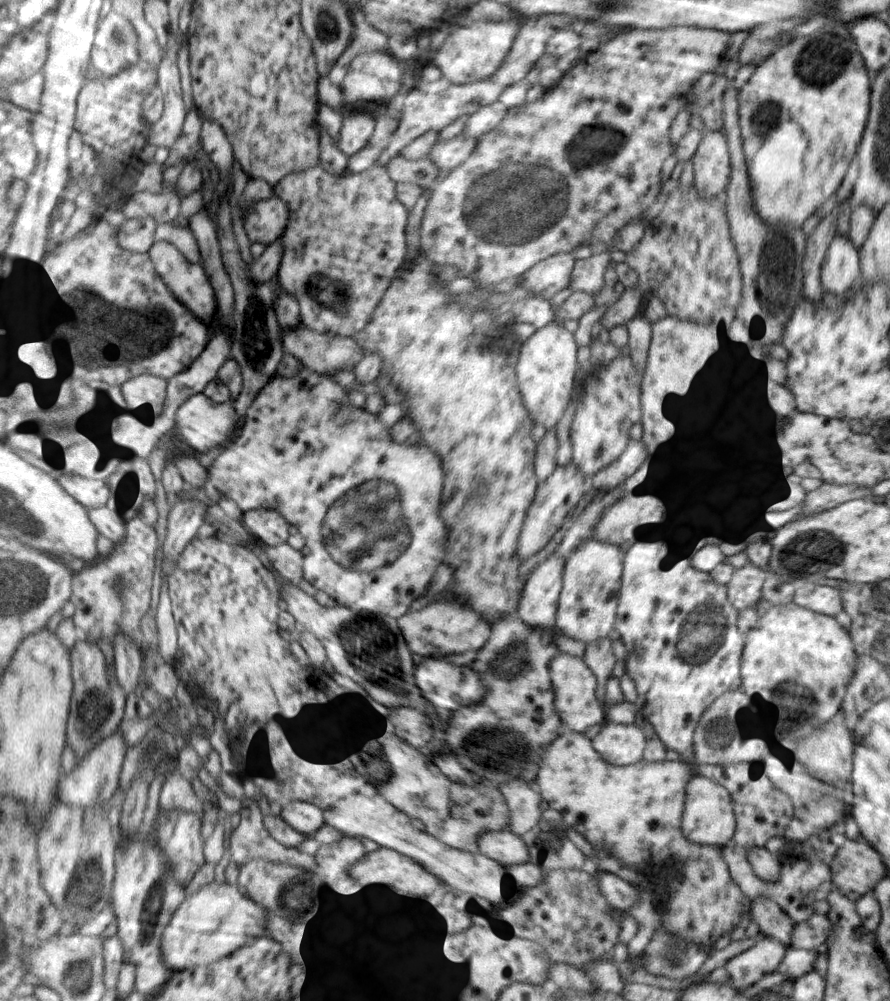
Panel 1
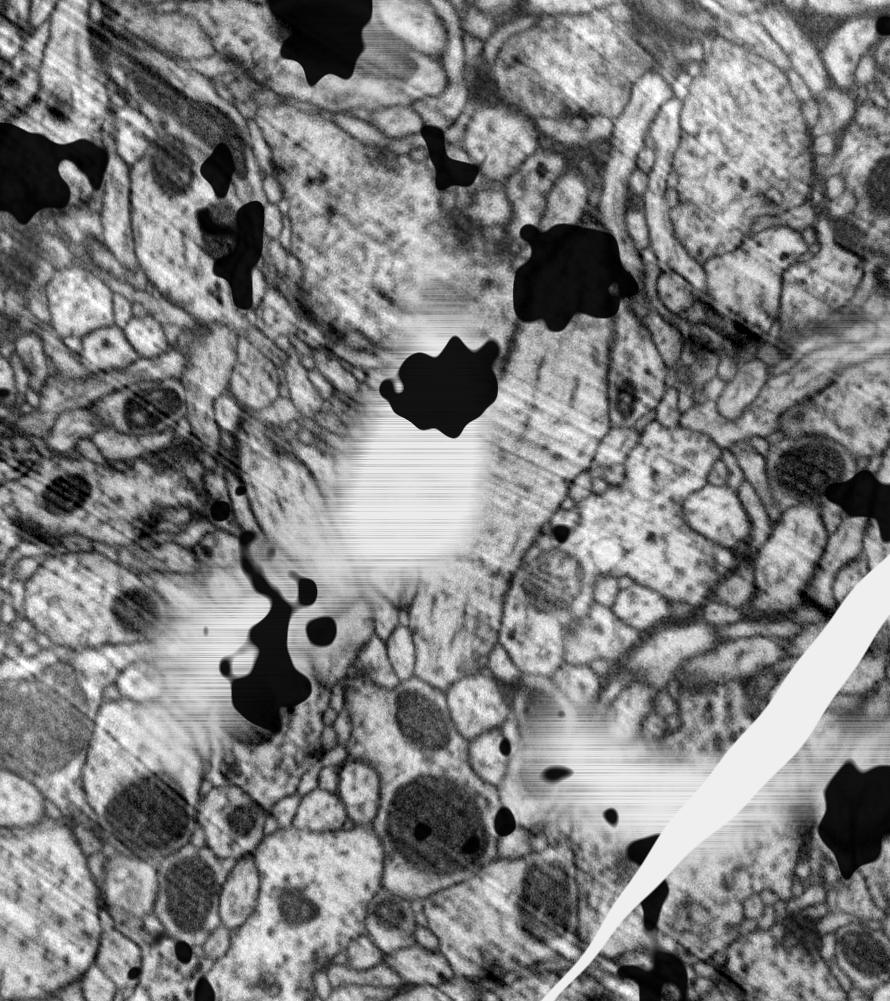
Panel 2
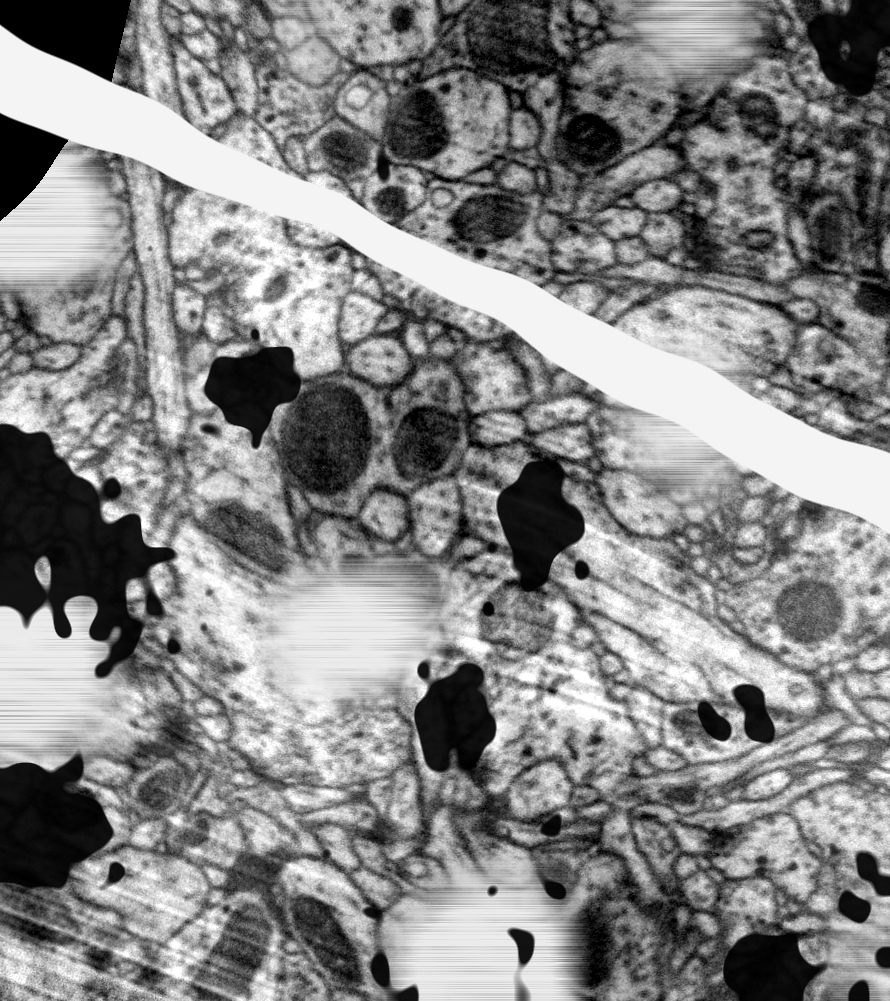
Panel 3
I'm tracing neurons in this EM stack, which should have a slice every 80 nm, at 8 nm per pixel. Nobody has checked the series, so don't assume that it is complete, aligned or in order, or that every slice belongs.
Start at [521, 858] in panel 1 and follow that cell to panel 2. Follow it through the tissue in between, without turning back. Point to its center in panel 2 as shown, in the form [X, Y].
[416, 966]

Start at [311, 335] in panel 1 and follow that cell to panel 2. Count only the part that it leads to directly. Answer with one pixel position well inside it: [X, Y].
[620, 441]

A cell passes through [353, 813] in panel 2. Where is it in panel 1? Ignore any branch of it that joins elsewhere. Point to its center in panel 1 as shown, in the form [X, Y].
[579, 711]

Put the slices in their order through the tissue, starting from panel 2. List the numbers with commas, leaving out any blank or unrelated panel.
2, 3, 1

